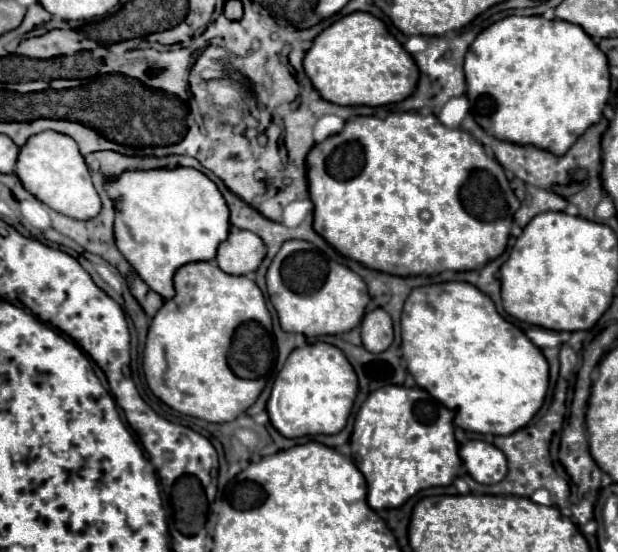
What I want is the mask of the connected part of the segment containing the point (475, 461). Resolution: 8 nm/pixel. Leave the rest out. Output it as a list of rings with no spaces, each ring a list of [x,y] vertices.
[[[469,441],[459,449],[459,455],[469,475],[479,483],[493,485],[493,483],[503,481],[507,475],[507,459],[491,443]]]

